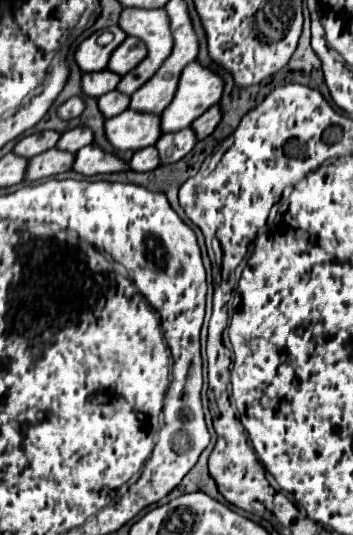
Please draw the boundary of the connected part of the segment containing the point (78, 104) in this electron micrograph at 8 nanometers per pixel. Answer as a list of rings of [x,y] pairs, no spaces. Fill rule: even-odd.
[[[75,96],[75,98],[69,98],[67,102],[63,102],[63,104],[57,108],[57,116],[59,116],[61,120],[71,120],[71,118],[77,118],[77,116],[83,112],[83,108],[85,108],[83,100],[81,100],[79,96]]]

